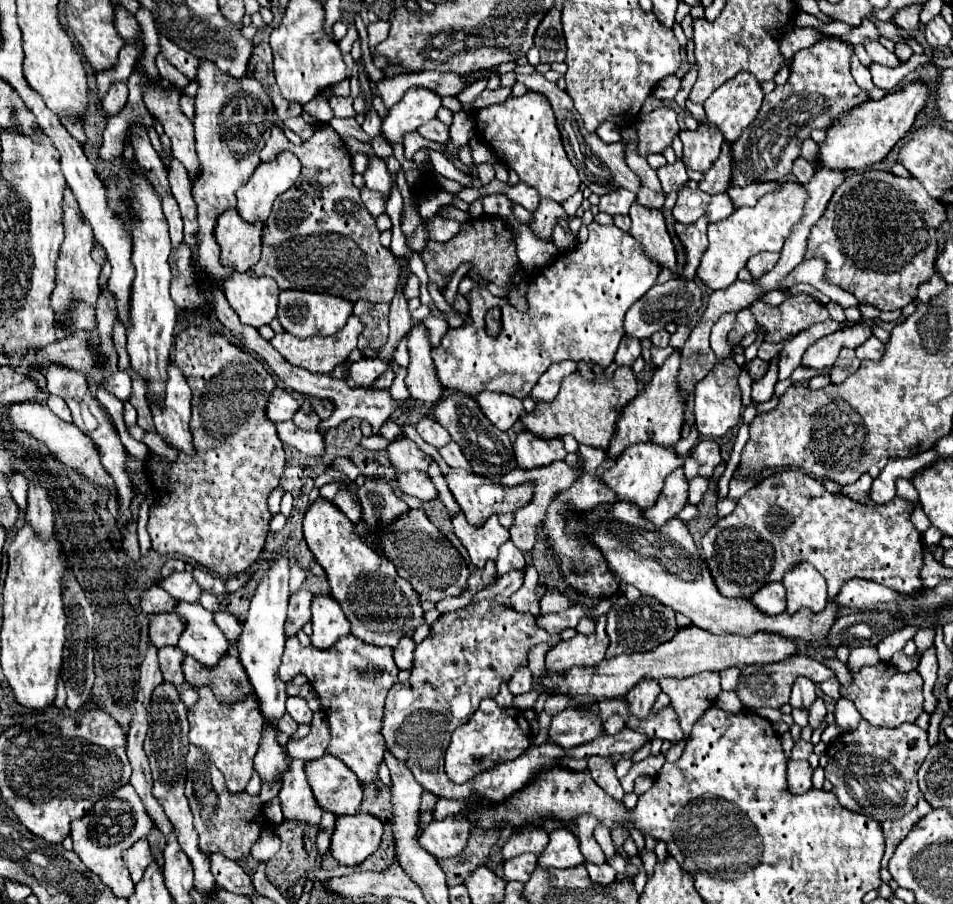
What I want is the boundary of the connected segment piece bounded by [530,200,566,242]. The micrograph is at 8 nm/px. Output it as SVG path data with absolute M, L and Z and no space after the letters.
M540 200L538 210L532 214L534 220L530 222L530 228L536 236L540 236L542 240L552 240L552 228L558 222L558 218L566 218L566 212L560 204L556 204L554 200Z

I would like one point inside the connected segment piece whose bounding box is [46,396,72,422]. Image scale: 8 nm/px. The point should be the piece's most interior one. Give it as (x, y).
(60, 408)

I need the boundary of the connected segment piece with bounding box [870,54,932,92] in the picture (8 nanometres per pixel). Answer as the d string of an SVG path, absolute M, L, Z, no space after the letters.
M912 56L908 62L900 64L898 68L888 68L888 66L882 66L882 64L872 64L870 66L870 72L872 72L872 78L874 78L874 86L876 88L882 88L884 92L892 92L906 74L910 74L914 68L918 68L920 64L932 63L932 60L928 56Z

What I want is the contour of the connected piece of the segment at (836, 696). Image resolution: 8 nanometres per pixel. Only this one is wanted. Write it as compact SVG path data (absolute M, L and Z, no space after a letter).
M836 678L822 682L822 684L820 684L820 690L822 690L822 694L830 696L832 700L840 700L840 682L838 682Z

